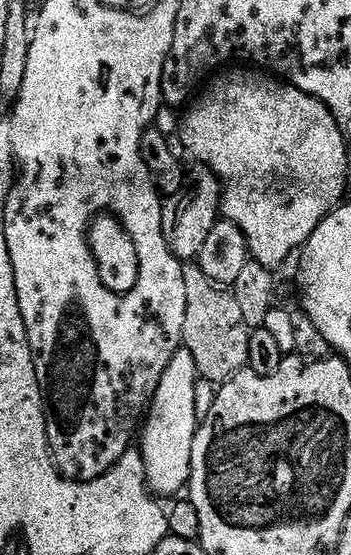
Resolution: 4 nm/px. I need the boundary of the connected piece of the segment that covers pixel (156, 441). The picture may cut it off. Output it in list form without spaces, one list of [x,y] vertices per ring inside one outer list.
[[[181,347],[173,355],[169,367],[165,367],[165,375],[161,375],[161,383],[157,387],[155,397],[145,413],[141,425],[143,445],[141,452],[147,475],[147,488],[156,498],[174,498],[188,488],[191,480],[191,456],[193,455],[193,439],[199,427],[200,414],[195,414],[195,381],[200,380],[195,370],[193,355],[185,347]]]

